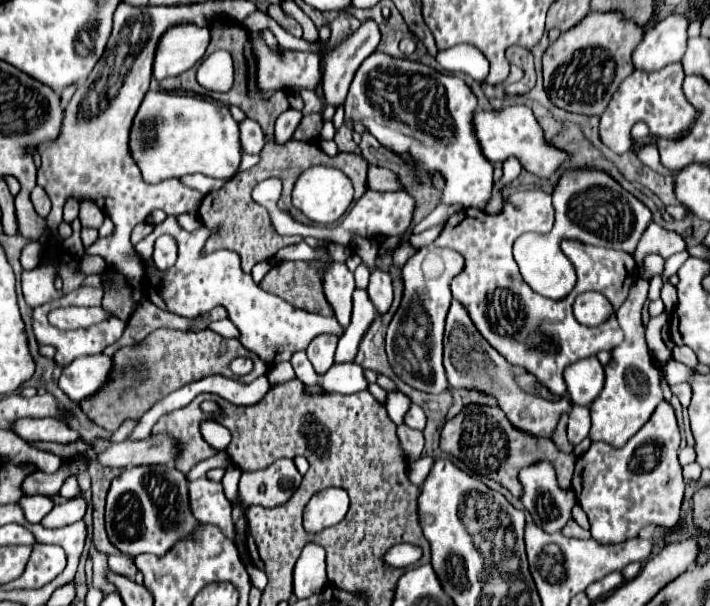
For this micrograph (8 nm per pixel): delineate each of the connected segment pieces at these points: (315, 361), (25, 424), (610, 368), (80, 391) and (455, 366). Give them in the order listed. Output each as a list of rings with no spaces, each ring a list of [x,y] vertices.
[[[320,334],[318,338],[314,338],[310,342],[310,346],[306,348],[308,358],[316,370],[316,374],[324,374],[334,360],[334,350],[336,350],[336,342],[338,338],[332,334]]]
[[[22,418],[12,424],[12,432],[24,438],[26,442],[44,440],[44,442],[74,442],[81,439],[78,432],[70,430],[64,422],[56,418]]]
[[[639,278],[632,285],[628,298],[616,310],[616,318],[624,330],[624,342],[612,350],[612,360],[606,364],[606,384],[600,396],[592,402],[592,442],[606,442],[614,448],[622,448],[652,416],[654,408],[662,400],[658,370],[646,348],[645,330],[641,310],[648,298],[649,281]]]
[[[106,354],[80,356],[62,370],[58,386],[72,402],[80,404],[82,398],[94,396],[110,380],[112,366],[112,358]]]
[[[456,300],[452,302],[452,306],[448,310],[448,318],[446,318],[444,368],[446,368],[446,376],[448,376],[450,386],[454,386],[454,388],[478,388],[478,390],[484,390],[484,392],[498,396],[498,406],[506,412],[508,420],[516,428],[530,432],[534,436],[550,438],[552,430],[558,424],[560,414],[568,412],[572,406],[566,398],[562,398],[558,402],[548,402],[544,398],[530,396],[530,394],[522,392],[514,382],[514,374],[510,372],[510,364],[482,338],[482,334],[476,330],[470,316],[466,314],[466,310]]]

